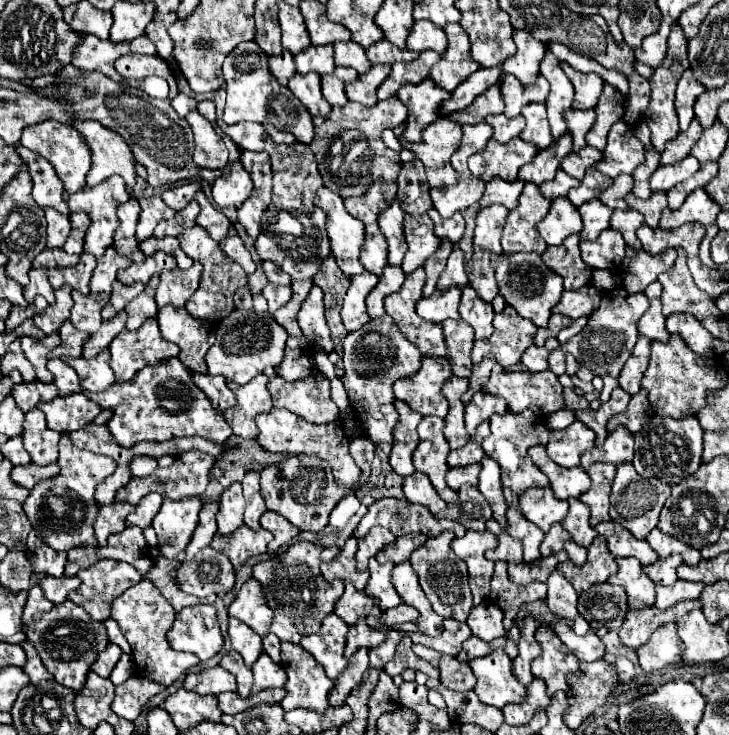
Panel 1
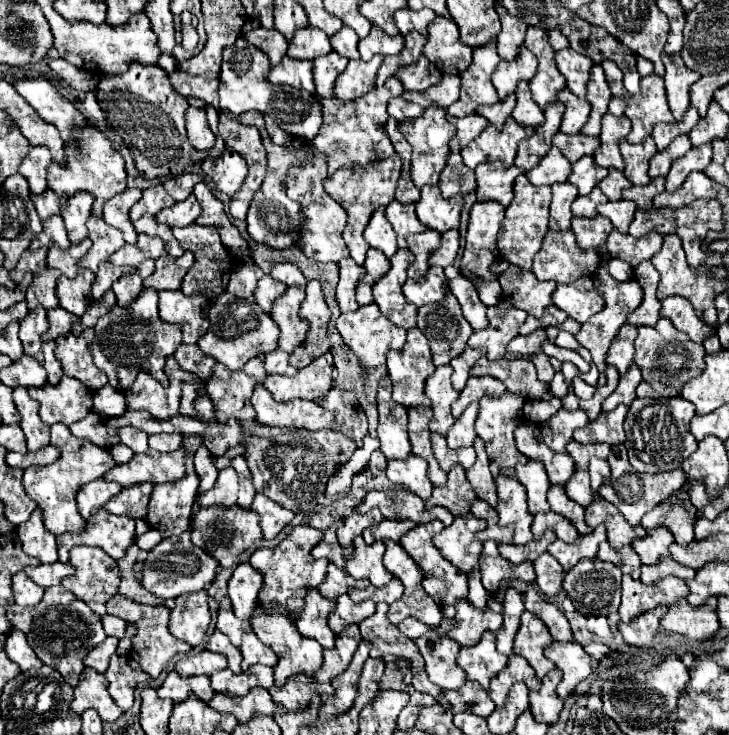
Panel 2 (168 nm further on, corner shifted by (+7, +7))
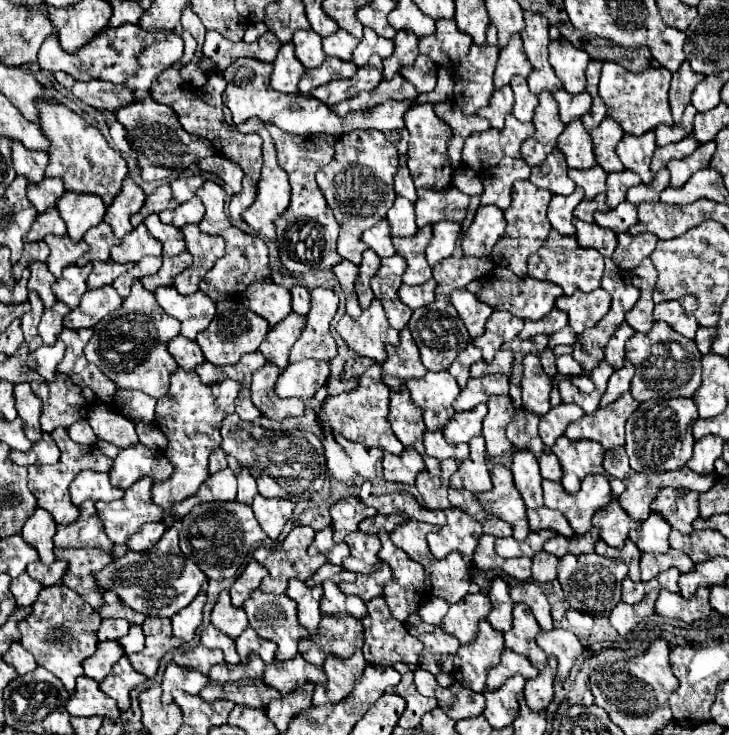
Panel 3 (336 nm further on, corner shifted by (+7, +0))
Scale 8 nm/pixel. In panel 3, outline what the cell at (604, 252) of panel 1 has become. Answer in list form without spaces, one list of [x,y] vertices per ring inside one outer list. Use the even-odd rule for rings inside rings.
[[[574,219],[574,227],[576,227],[576,239],[580,243],[580,247],[594,247],[596,251],[600,251],[604,257],[610,257],[616,249],[616,233],[610,229],[604,229],[600,225],[590,225],[584,221]]]

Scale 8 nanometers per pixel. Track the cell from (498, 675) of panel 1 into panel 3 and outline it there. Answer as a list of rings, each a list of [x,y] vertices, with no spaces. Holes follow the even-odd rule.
[[[488,621],[480,623],[476,639],[468,645],[460,645],[460,651],[456,651],[452,677],[472,691],[482,691],[486,685],[486,671],[498,665],[502,649],[502,633],[490,627]]]

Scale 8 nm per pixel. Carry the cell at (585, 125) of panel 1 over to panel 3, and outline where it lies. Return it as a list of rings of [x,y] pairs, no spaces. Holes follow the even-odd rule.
[[[556,89],[552,91],[556,103],[558,103],[558,111],[560,111],[560,119],[568,125],[572,119],[580,119],[584,113],[590,111],[592,105],[592,97],[584,91],[580,95],[568,95],[568,91],[564,89]]]

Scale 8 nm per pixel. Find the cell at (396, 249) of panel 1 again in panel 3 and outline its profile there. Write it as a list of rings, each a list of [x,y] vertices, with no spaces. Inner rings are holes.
[[[382,219],[378,221],[374,227],[366,229],[362,233],[362,241],[376,251],[378,257],[392,257],[396,255],[396,249],[392,245],[392,235],[390,235],[390,227],[388,227],[388,221]]]

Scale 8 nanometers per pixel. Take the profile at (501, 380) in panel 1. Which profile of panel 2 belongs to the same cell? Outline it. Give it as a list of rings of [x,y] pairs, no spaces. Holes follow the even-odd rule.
[[[482,356],[470,370],[472,376],[494,376],[500,380],[508,392],[522,396],[524,400],[542,400],[550,384],[536,378],[536,366],[528,358],[500,358],[500,360],[488,360]]]

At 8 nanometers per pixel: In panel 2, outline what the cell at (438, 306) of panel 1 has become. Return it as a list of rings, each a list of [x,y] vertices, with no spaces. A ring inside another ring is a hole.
[[[432,266],[422,280],[414,282],[408,278],[406,284],[402,286],[402,292],[408,302],[424,306],[424,304],[440,304],[440,300],[444,300],[446,296],[446,288],[448,278],[444,276],[444,268]]]

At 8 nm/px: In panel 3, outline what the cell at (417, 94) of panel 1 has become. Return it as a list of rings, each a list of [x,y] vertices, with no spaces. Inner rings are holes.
[[[418,55],[412,67],[402,67],[400,75],[408,79],[420,93],[430,93],[436,85],[436,71],[438,67],[428,59],[428,55]]]

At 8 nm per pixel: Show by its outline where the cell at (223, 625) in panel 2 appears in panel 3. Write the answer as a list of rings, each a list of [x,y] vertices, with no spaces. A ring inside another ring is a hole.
[[[228,591],[220,593],[220,599],[212,609],[212,625],[218,627],[220,631],[224,631],[226,635],[230,635],[232,639],[236,639],[248,627],[248,619],[246,619],[244,609],[232,607]]]

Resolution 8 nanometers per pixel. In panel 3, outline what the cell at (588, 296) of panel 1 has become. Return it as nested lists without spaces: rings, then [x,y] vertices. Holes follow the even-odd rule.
[[[596,289],[592,293],[576,291],[572,297],[562,295],[556,299],[556,307],[568,313],[568,325],[576,335],[584,333],[584,329],[594,327],[610,309],[610,295],[604,289]]]

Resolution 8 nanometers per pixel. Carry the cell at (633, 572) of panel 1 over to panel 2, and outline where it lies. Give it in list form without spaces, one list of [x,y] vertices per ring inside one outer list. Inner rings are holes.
[[[604,542],[604,544],[600,544],[598,560],[612,562],[612,564],[616,564],[622,570],[622,574],[630,574],[632,578],[640,580],[640,566],[642,566],[642,562],[636,556],[632,546],[626,546],[622,550],[614,550],[614,548],[610,548],[608,542]]]

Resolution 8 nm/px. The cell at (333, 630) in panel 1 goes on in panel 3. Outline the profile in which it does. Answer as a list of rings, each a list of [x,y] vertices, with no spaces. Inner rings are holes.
[[[290,579],[286,595],[298,603],[298,619],[310,633],[316,633],[320,621],[320,599],[322,587],[308,587],[300,579]]]

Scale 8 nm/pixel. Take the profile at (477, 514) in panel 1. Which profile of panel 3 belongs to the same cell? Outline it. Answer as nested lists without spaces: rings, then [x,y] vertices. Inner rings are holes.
[[[444,459],[440,463],[442,473],[440,475],[428,475],[428,471],[420,471],[416,477],[416,487],[424,499],[424,505],[428,509],[448,509],[448,479],[458,469],[456,459]]]

